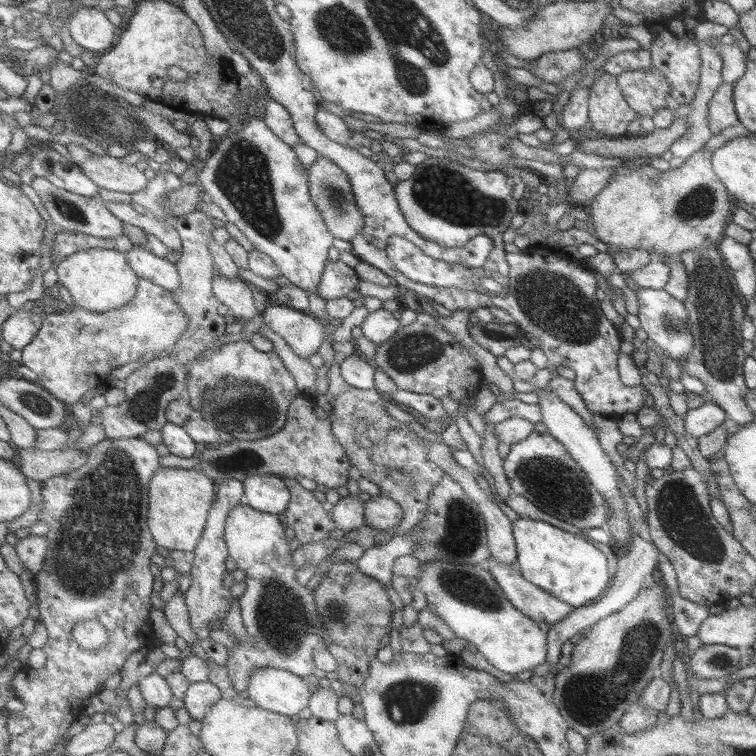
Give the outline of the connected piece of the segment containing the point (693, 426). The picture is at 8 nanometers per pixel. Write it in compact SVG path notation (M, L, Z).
M710 401L705 402L700 407L689 409L682 417L686 432L696 438L712 432L727 420L722 407Z

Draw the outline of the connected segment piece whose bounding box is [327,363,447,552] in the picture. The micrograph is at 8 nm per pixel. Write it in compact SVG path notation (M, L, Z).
M340 363L331 367L330 384L327 395L333 406L333 427L336 436L351 456L353 466L361 471L364 478L375 482L382 489L382 496L396 500L405 511L404 523L388 533L372 530L368 526L359 531L356 543L368 552L371 548L388 544L400 534L414 530L426 519L430 511L430 497L447 472L431 459L420 434L388 414L386 404L390 398L387 394L377 389L364 390L352 386L344 378Z

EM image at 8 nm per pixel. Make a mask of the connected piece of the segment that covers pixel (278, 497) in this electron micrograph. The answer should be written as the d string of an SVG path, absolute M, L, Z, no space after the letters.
M260 474L249 476L245 483L245 502L256 510L284 517L293 502L293 495L282 477Z

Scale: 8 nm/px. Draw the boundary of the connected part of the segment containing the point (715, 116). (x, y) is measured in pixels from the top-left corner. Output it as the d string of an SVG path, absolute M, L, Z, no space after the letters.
M724 83L714 93L709 105L709 129L714 135L731 128L739 123L735 111L734 86L732 83Z

